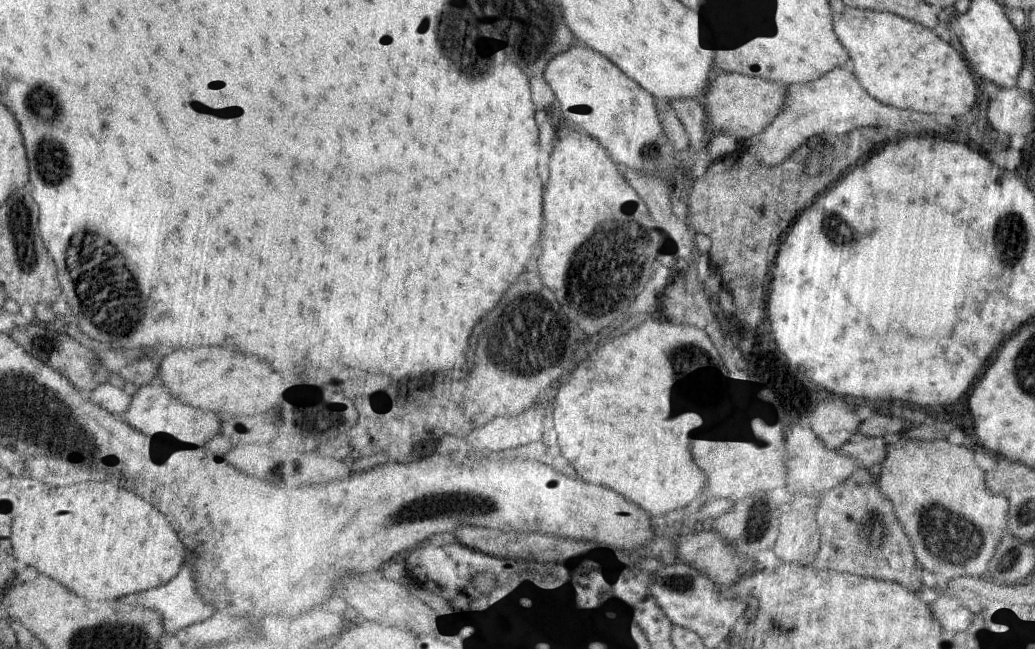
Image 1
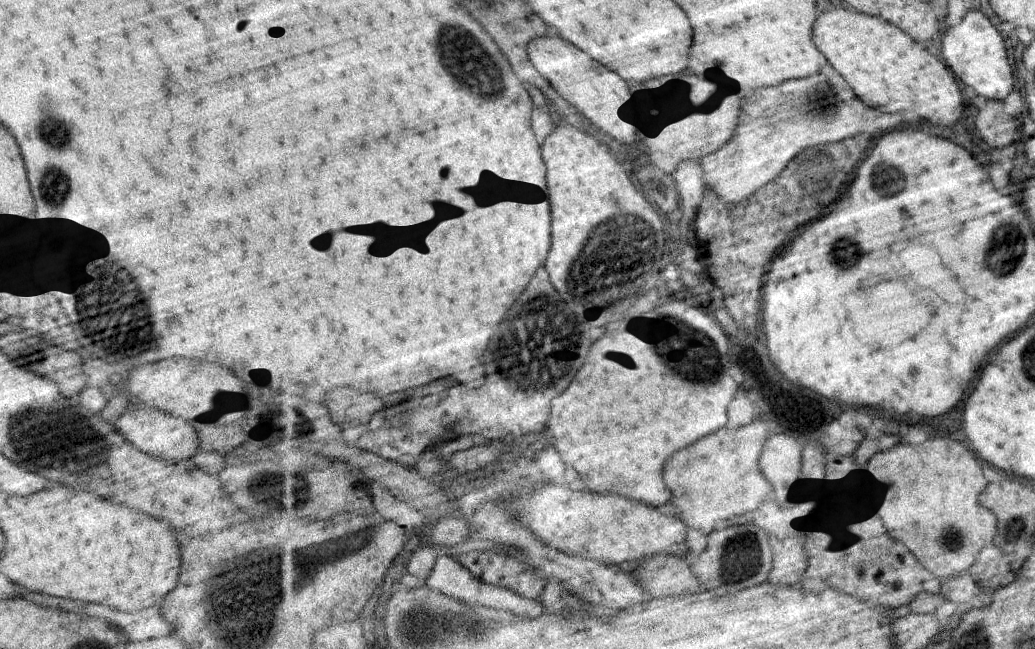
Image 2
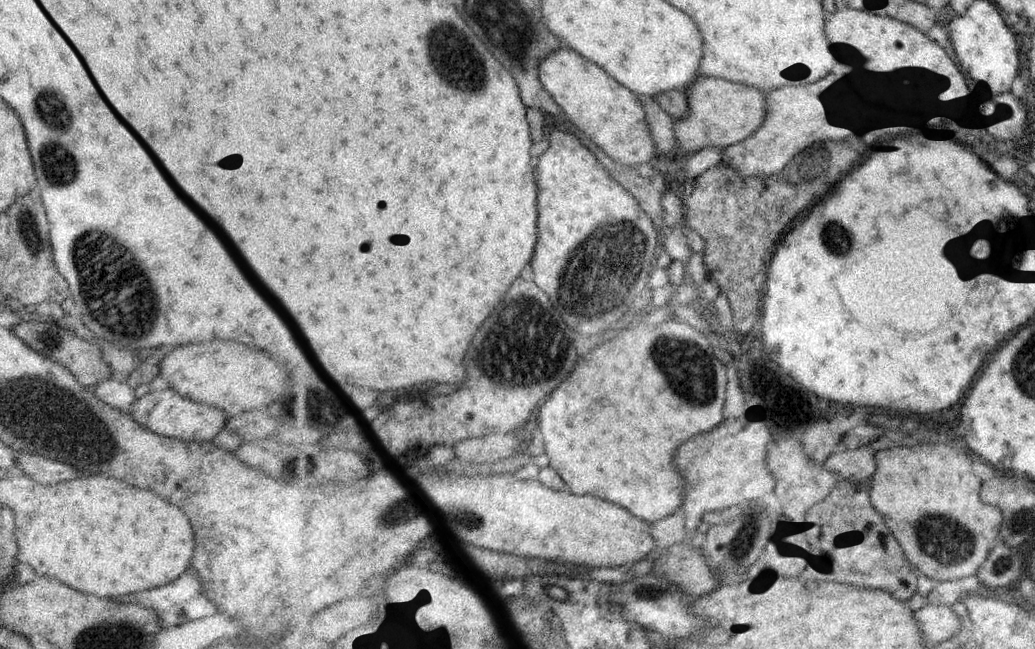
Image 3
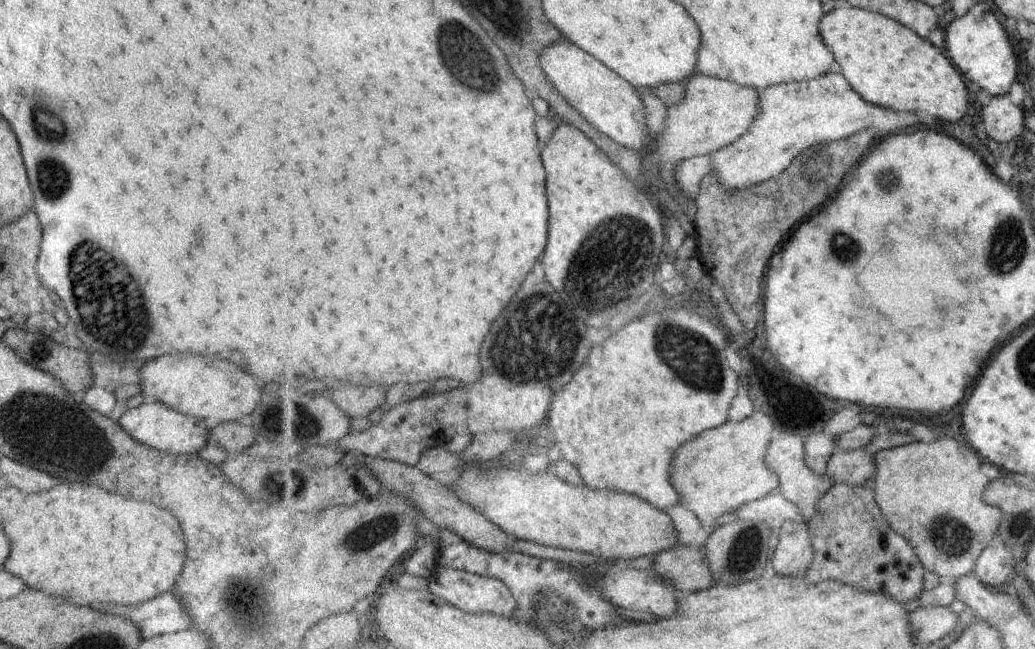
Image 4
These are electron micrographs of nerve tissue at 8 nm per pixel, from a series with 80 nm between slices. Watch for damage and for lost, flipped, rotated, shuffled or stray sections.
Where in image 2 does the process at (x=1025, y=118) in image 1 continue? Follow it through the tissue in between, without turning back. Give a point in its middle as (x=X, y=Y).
(x=993, y=126)

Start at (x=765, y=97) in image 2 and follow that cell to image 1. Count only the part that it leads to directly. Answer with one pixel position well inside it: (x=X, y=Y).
(x=836, y=104)

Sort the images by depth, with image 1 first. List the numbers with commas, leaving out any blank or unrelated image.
1, 3, 4, 2

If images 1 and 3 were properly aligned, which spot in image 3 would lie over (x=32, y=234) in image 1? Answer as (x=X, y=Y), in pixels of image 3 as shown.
(x=39, y=229)

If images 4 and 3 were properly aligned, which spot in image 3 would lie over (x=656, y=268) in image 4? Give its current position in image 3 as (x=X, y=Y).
(x=651, y=271)

